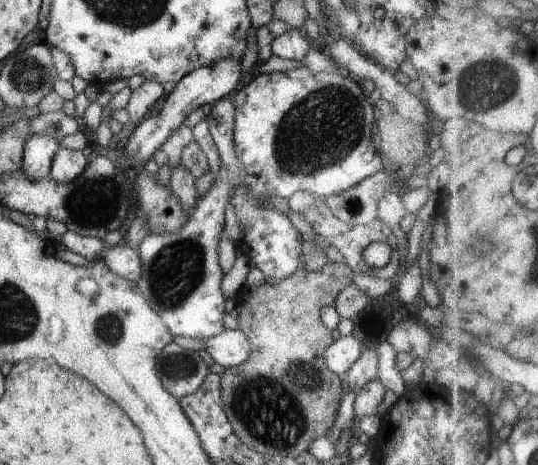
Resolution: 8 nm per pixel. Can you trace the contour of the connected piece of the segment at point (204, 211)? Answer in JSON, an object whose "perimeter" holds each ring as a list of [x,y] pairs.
{"perimeter":[[[225,97],[208,108],[207,119],[211,139],[215,142],[220,159],[220,170],[216,180],[208,192],[196,201],[196,206],[190,212],[187,223],[172,234],[147,234],[137,249],[142,261],[142,272],[136,283],[139,291],[144,295],[147,303],[155,310],[155,313],[163,320],[171,335],[175,338],[200,339],[203,343],[210,337],[220,334],[223,327],[223,314],[225,314],[226,297],[220,288],[224,272],[219,263],[218,245],[224,230],[225,207],[227,207],[231,187],[242,183],[244,171],[242,163],[237,157],[234,146],[234,102],[231,97]]]}

